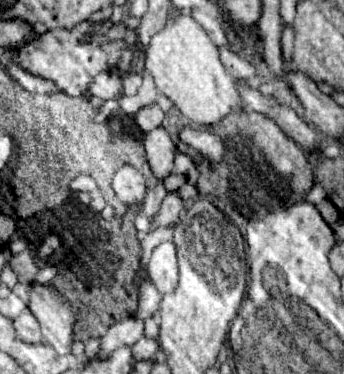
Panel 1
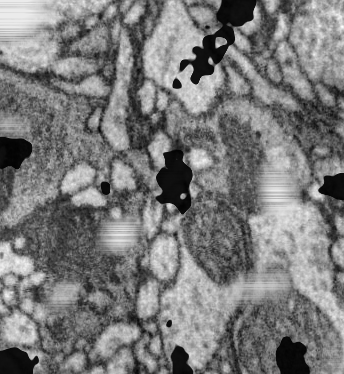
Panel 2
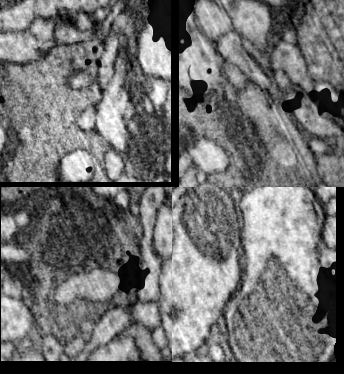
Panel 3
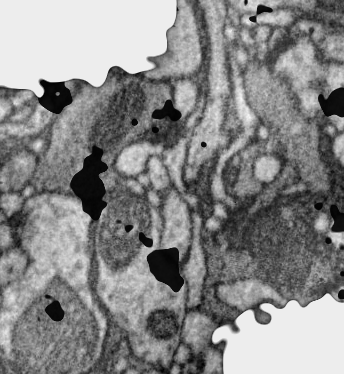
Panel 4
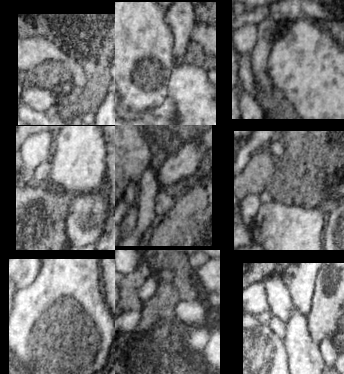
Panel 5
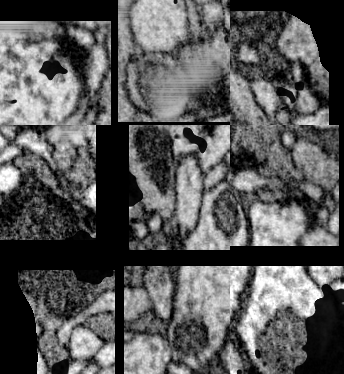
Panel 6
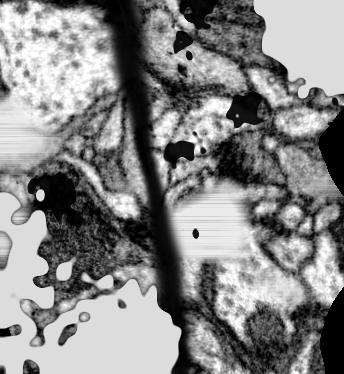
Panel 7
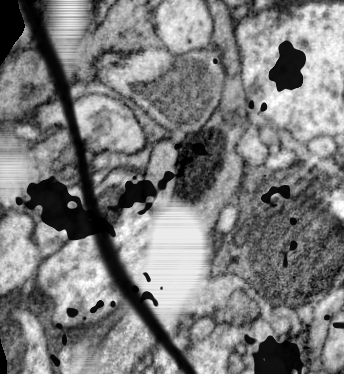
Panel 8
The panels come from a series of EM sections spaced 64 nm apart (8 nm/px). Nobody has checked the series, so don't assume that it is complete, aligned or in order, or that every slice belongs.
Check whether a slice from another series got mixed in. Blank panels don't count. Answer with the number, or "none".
none

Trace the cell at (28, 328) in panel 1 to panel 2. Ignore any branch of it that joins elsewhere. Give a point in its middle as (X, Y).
(16, 330)

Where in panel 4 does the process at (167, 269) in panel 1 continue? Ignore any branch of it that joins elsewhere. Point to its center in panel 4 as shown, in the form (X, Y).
(176, 219)

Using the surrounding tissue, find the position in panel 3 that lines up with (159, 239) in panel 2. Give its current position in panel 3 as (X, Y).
(160, 225)

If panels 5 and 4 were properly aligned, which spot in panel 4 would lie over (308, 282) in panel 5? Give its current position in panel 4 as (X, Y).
(180, 144)

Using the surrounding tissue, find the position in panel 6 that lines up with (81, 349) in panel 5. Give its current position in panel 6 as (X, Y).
(270, 356)

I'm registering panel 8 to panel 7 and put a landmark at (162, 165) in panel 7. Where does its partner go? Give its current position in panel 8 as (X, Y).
(154, 164)

